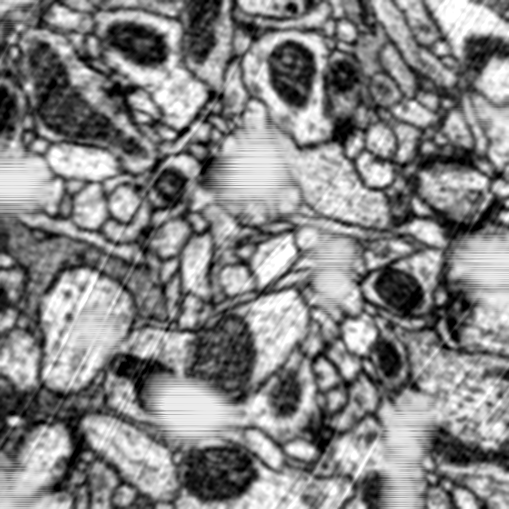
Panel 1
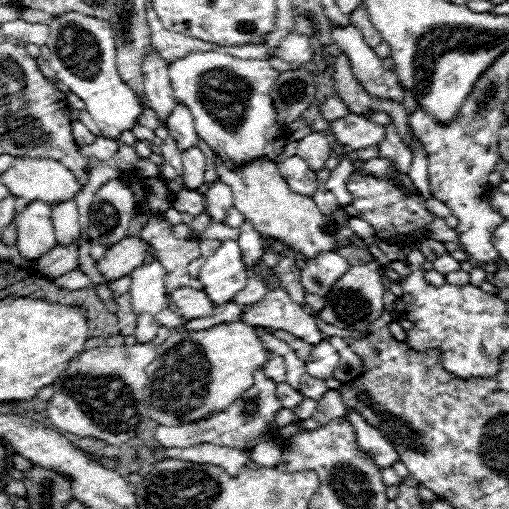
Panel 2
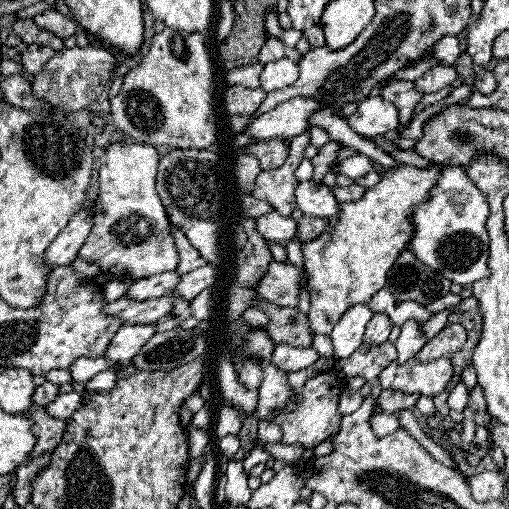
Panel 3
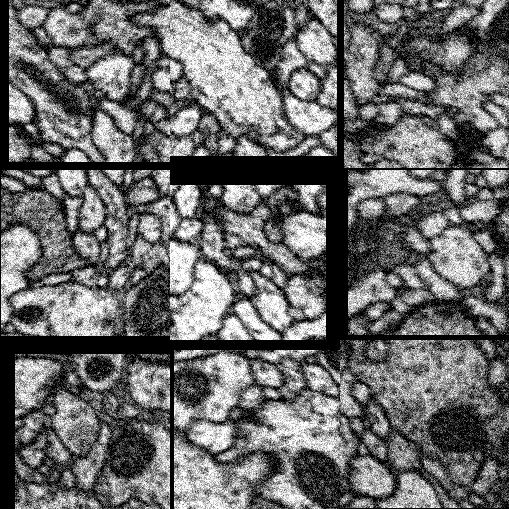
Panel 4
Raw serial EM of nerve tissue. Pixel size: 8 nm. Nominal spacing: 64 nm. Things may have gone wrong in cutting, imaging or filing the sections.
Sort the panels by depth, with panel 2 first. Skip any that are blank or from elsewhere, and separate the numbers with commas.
2, 1, 3, 4

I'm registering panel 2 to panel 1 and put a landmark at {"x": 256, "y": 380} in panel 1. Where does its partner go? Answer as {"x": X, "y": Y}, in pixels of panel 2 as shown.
{"x": 217, "y": 402}

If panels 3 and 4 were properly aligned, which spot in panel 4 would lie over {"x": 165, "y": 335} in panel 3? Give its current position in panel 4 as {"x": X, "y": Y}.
{"x": 319, "y": 360}

